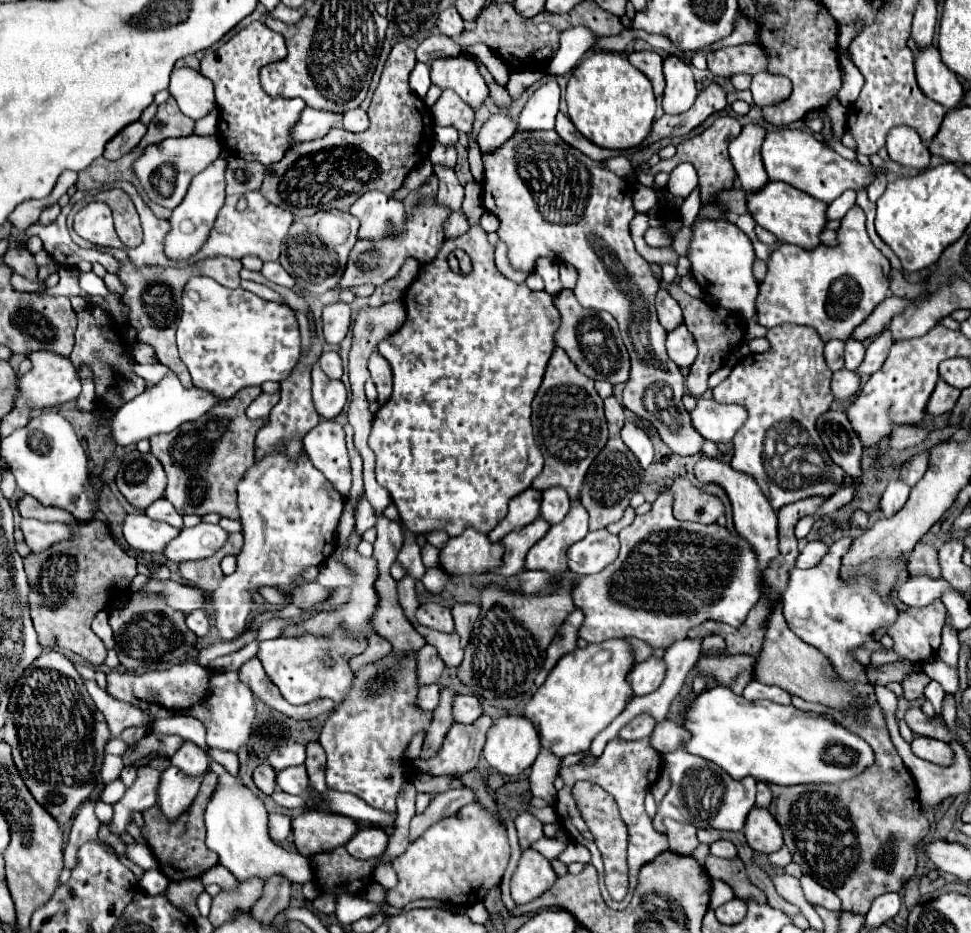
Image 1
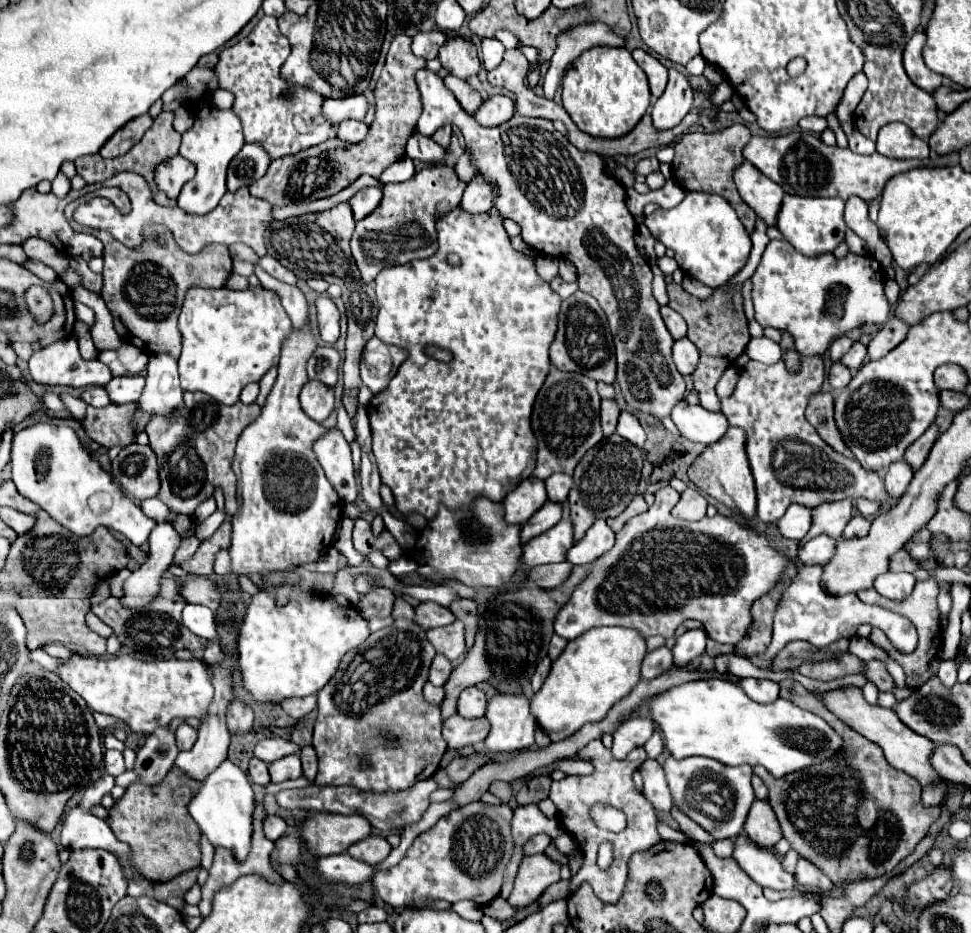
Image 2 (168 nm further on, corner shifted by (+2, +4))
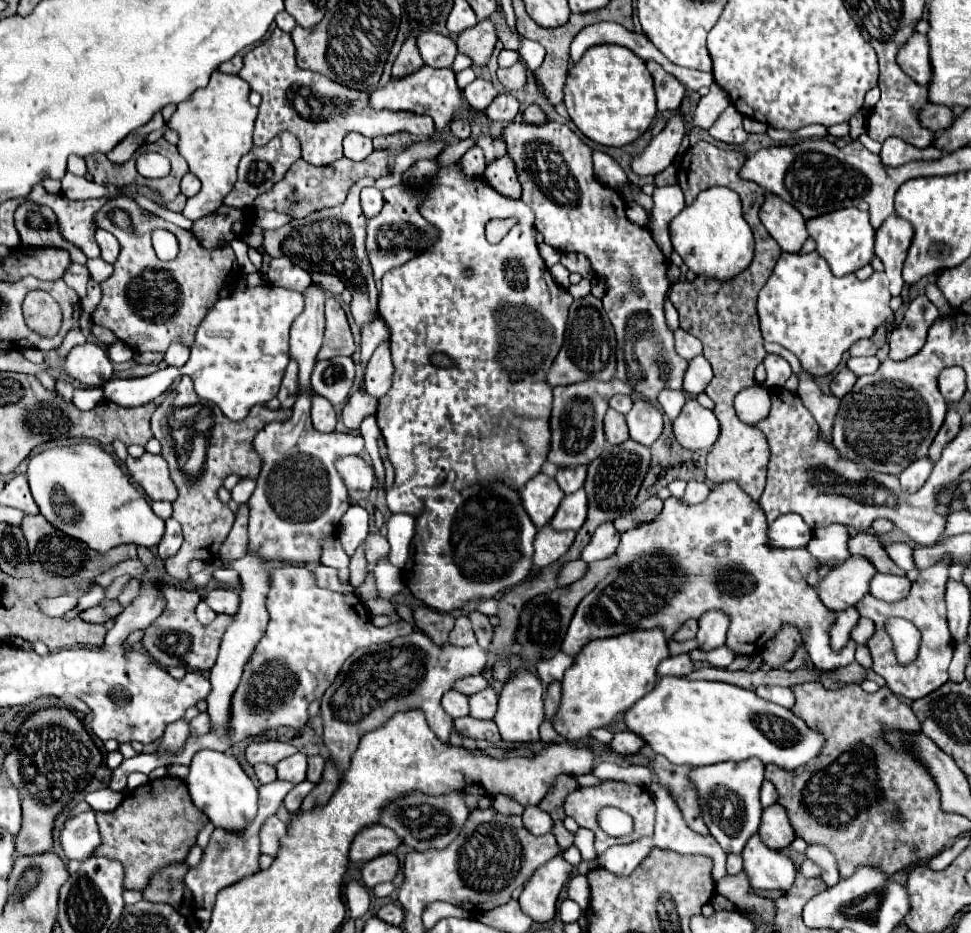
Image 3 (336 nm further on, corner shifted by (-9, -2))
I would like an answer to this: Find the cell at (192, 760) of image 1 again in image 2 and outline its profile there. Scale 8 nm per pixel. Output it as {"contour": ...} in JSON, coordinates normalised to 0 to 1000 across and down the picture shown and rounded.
{"contour":[[[187,775],[183,781],[181,781],[181,798],[183,805],[196,805],[198,798],[202,794],[202,781],[196,779],[194,775]]]}

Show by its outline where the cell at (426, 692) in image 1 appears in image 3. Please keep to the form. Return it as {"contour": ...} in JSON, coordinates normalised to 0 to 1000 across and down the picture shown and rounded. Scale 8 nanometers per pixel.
{"contour":[[[464,738],[462,743],[456,745],[454,756],[456,756],[456,760],[458,760],[467,771],[483,766],[483,747],[477,745],[477,743],[473,743],[473,741],[469,741],[469,738]]]}

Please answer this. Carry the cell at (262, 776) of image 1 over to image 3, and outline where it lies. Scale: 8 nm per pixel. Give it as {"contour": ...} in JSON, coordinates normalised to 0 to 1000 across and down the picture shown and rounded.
{"contour":[[[273,818],[263,820],[263,831],[265,831],[267,839],[279,839],[279,837],[285,835],[285,831],[283,831],[283,822],[273,820]]]}

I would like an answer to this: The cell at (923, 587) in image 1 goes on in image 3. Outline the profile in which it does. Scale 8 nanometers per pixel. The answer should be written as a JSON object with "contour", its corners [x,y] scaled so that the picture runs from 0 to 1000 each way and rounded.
{"contour":[[[903,614],[895,627],[895,636],[907,644],[926,644],[936,638],[936,631],[938,623],[934,618],[907,616],[907,614]]]}

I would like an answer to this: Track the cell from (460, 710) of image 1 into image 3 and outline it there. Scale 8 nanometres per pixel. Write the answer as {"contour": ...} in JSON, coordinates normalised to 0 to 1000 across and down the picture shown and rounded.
{"contour":[[[502,736],[489,745],[483,747],[483,758],[485,758],[485,768],[489,771],[508,771],[512,764],[512,743]]]}

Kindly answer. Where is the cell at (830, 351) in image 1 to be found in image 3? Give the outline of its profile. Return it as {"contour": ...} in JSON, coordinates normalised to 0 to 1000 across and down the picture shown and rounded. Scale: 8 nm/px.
{"contour":[[[887,363],[887,365],[883,365],[881,370],[876,370],[876,374],[874,374],[876,383],[885,383],[885,380],[901,380],[901,376],[903,376],[903,372],[899,370],[897,363]]]}

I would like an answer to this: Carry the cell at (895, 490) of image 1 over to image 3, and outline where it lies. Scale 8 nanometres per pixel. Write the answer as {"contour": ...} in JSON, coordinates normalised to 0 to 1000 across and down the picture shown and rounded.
{"contour":[[[951,490],[946,494],[942,494],[940,498],[936,498],[930,507],[928,507],[928,524],[932,528],[944,528],[951,518],[955,516],[955,511],[959,509],[959,503],[961,503],[961,496],[957,490]]]}

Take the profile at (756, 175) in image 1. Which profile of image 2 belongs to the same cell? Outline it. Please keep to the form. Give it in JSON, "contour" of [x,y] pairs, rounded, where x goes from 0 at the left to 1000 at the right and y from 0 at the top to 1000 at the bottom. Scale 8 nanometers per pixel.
{"contour":[[[764,170],[762,179],[756,183],[756,196],[764,209],[764,213],[779,226],[781,233],[785,233],[791,241],[797,241],[799,228],[805,218],[805,200],[795,196],[791,190],[783,188],[779,179],[770,177],[768,170]]]}

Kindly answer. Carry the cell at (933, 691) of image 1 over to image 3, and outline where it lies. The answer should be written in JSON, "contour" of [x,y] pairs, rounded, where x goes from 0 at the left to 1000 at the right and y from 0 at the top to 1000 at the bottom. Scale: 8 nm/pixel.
{"contour":[[[883,691],[881,707],[890,716],[898,716],[899,708],[892,691]]]}

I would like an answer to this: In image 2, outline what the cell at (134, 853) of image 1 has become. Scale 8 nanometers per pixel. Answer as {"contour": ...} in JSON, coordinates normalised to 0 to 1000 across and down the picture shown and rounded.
{"contour":[[[80,864],[72,867],[68,874],[62,901],[68,910],[103,908],[119,916],[124,923],[132,923],[136,916],[134,908],[119,899],[107,878],[101,878],[95,871],[87,871]]]}

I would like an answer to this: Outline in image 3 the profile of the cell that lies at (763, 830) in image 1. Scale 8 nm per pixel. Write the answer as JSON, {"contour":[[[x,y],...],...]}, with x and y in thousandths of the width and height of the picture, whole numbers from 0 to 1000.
{"contour":[[[798,861],[790,867],[786,867],[782,897],[792,910],[798,910],[798,912],[804,912],[815,906],[815,901],[819,899],[819,893],[815,889],[811,869],[806,867],[806,863]]]}

